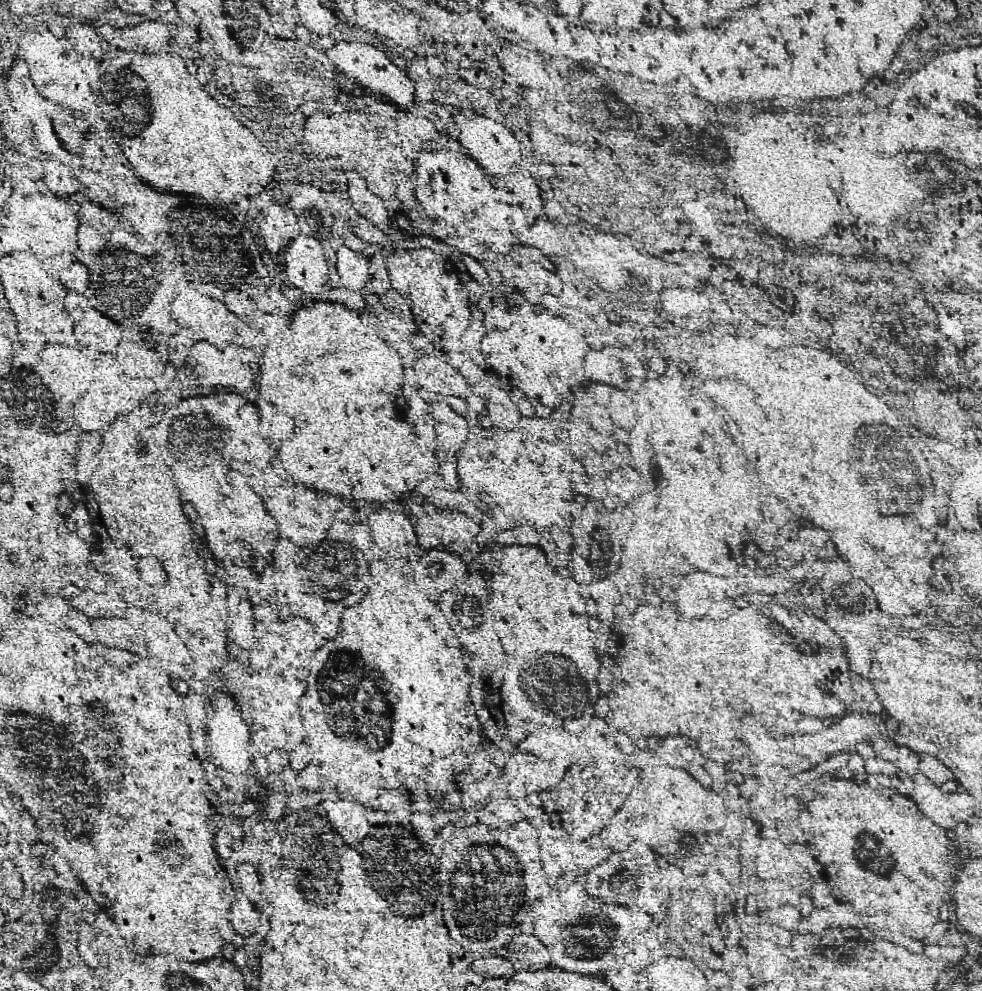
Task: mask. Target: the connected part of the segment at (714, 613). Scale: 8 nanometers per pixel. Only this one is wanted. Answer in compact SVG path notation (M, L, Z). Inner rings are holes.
M718 600L716 604L712 604L706 612L706 618L710 620L724 620L728 616L732 616L736 612L736 606L730 600Z

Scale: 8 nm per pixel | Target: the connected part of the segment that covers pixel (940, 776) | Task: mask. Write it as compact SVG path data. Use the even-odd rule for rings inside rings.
M926 756L920 760L920 772L924 772L924 776L928 776L934 784L940 784L942 780L952 778L948 764L942 764L938 758L932 758L932 756Z

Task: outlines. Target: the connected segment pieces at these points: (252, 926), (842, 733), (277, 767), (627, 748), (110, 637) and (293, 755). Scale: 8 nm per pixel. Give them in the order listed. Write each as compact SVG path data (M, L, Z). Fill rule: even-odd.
M238 892L236 900L228 908L228 920L240 936L250 936L258 930L260 910L242 892Z
M848 714L840 720L840 724L834 724L824 732L794 732L788 744L790 750L796 752L798 756L808 758L812 764L820 764L832 754L844 752L854 742L870 736L872 736L870 724L858 714Z
M272 752L268 758L268 770L274 774L280 774L284 766L288 766L288 754L286 752Z
M618 732L618 734L614 736L614 740L616 740L618 748L620 748L624 754L628 754L628 756L630 756L630 754L634 754L634 752L636 752L636 746L632 744L632 740L630 740L626 734L620 734L620 732Z
M98 618L92 624L94 640L98 644L128 650L140 656L146 656L146 644L138 630L134 630L126 618Z
M300 742L292 752L290 752L290 768L292 770L296 770L296 772L300 772L304 766L308 766L310 764L310 754L308 754L308 748L306 748L306 744L304 742ZM292 764L296 764L296 768L292 766Z

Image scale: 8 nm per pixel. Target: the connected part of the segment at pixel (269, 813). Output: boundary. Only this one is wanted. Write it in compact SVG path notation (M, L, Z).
M286 790L280 792L272 792L272 796L266 800L266 806L262 806L262 814L270 820L280 820L284 814L284 802L286 802Z

